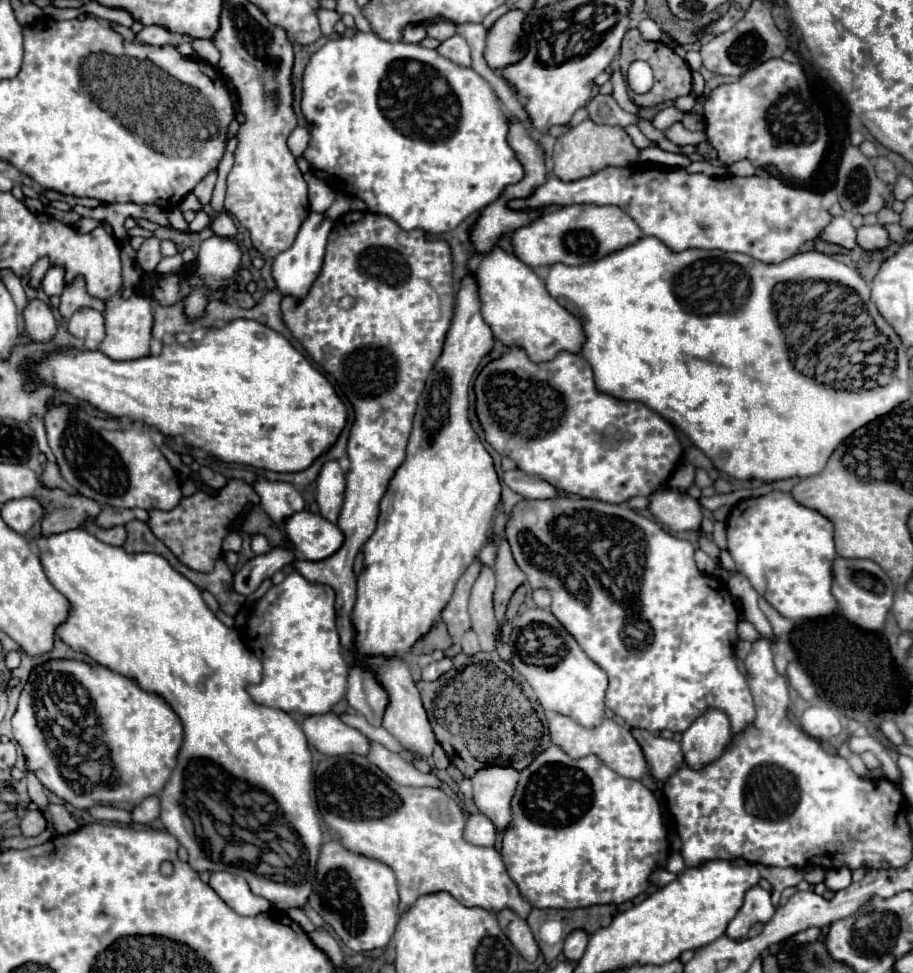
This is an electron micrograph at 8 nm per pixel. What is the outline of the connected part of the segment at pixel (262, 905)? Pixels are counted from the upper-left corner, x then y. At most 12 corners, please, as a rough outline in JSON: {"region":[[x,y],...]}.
{"region":[[212,873],[210,887],[238,915],[272,907],[244,877]]}

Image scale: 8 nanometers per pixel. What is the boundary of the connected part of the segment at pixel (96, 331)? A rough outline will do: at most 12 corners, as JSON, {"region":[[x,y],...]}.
{"region":[[82,307],[68,331],[94,349],[104,339],[100,311]]}

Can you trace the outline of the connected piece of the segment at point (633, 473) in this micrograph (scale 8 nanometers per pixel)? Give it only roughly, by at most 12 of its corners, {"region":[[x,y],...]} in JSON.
{"region":[[506,347],[474,379],[486,441],[622,505],[672,475],[674,427],[582,355]]}

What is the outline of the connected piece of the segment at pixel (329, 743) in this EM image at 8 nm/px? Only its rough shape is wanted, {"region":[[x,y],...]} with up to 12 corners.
{"region":[[336,713],[302,721],[322,755],[368,753],[368,739]]}

